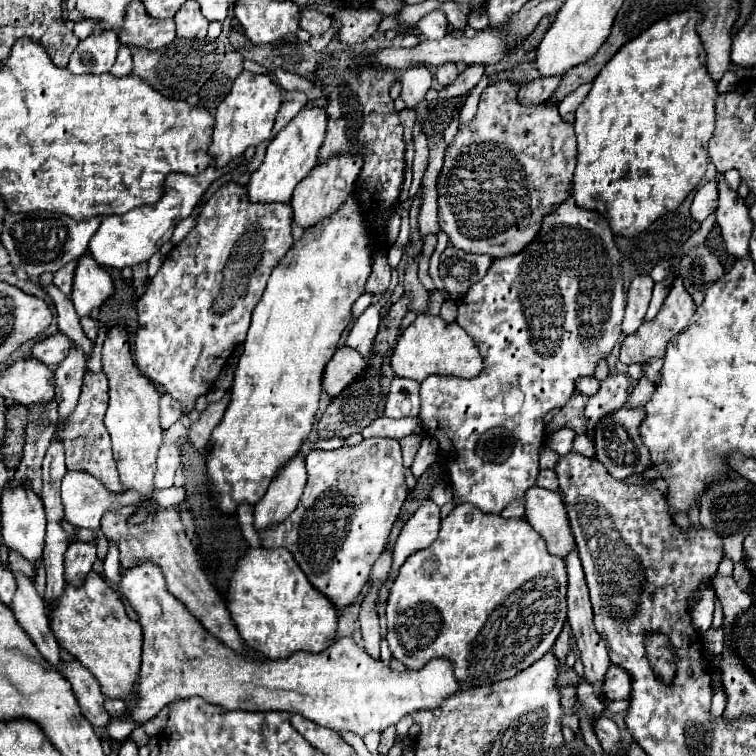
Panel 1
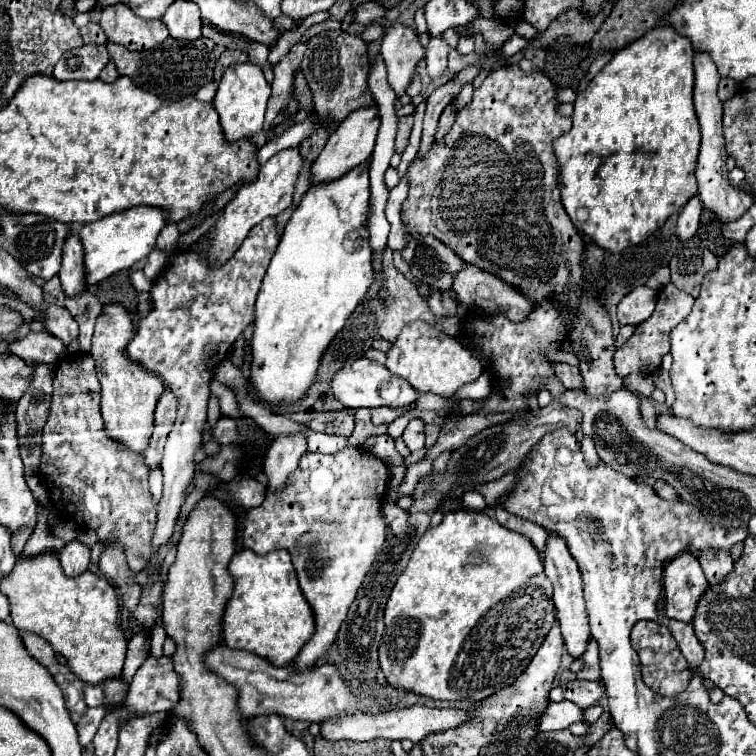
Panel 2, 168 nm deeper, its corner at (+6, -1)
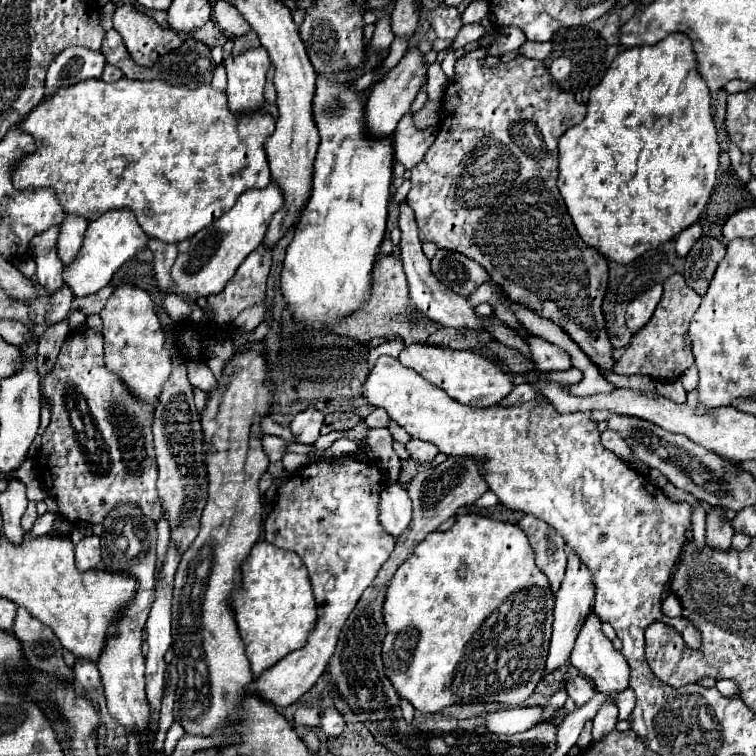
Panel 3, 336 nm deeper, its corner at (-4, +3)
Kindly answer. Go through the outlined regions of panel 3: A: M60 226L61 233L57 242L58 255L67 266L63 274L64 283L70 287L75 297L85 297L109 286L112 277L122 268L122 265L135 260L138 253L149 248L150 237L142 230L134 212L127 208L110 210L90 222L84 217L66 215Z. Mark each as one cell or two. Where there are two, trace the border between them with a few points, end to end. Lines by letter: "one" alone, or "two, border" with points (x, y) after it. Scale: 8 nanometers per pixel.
A: two, border (89, 222), (85, 228), (79, 251), (73, 261), (67, 266)

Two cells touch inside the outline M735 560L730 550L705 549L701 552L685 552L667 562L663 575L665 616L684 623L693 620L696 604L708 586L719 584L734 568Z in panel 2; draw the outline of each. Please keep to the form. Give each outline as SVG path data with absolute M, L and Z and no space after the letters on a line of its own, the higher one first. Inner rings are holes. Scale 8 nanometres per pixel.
M705 549L696 553L709 586L719 584L734 568L730 550Z
M685 552L667 562L663 575L665 616L691 623L696 604L708 586L696 553Z

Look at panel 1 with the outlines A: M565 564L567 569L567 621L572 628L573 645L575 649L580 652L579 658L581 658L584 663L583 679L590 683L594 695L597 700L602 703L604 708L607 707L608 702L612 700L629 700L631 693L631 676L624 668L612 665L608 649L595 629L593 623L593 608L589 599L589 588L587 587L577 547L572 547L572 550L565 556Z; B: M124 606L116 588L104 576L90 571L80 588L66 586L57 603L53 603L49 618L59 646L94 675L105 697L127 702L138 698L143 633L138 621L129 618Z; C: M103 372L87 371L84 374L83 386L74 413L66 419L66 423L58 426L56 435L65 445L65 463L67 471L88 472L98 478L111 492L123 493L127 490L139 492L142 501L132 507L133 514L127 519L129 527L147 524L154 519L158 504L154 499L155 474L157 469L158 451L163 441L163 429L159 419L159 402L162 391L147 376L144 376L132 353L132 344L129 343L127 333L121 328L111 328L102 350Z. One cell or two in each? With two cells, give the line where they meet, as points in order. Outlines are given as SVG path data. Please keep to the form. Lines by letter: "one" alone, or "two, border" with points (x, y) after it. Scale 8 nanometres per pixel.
A: two, border (611, 664), (606, 669), (605, 677), (602, 680), (602, 693), (609, 700)
B: one
C: two, border (103, 372), (108, 380), (109, 400), (102, 421), (110, 437), (118, 481), (125, 490)

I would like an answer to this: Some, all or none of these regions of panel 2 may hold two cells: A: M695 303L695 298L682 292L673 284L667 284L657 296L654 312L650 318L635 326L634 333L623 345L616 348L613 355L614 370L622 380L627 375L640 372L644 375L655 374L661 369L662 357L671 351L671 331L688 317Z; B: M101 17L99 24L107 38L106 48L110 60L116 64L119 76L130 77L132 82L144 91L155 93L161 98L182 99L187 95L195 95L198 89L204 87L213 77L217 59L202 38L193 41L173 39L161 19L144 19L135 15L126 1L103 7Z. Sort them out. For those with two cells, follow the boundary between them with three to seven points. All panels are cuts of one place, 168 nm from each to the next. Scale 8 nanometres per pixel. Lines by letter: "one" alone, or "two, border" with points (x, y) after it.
A: one
B: two, border (168, 35), (159, 45), (139, 51), (130, 50), (122, 44), (111, 40), (107, 41)

